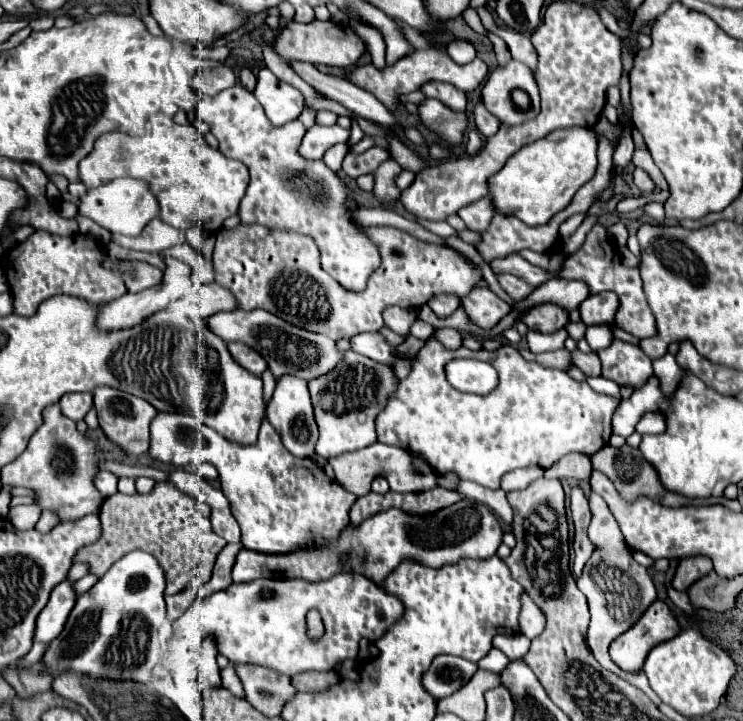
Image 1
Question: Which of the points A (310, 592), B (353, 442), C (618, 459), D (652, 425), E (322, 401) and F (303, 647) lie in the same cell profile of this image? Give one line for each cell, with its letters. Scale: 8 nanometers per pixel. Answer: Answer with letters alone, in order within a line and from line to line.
A F
B E
C
D

